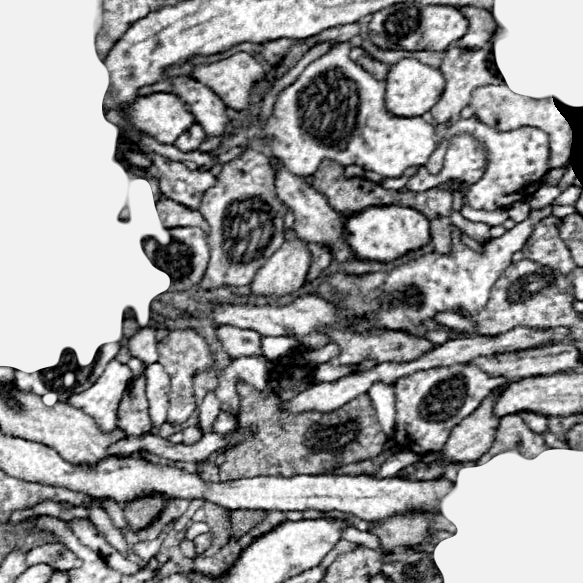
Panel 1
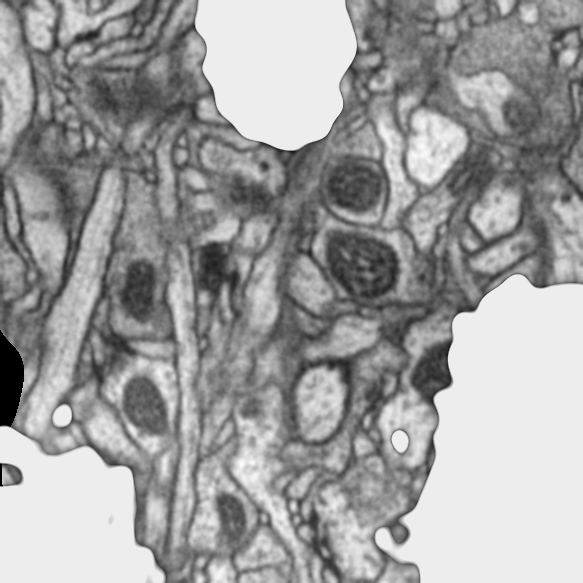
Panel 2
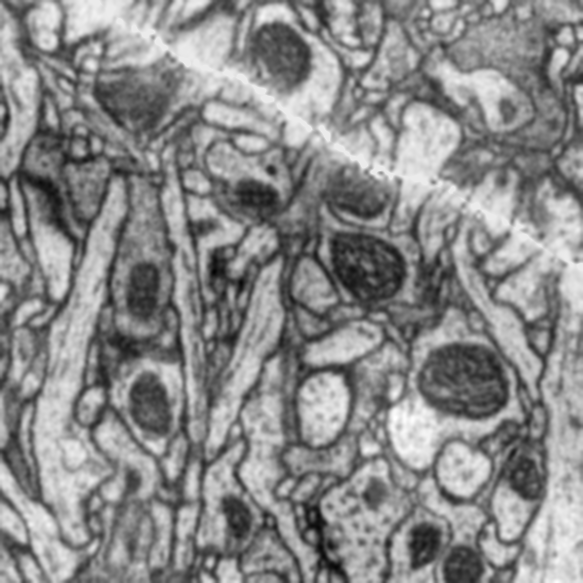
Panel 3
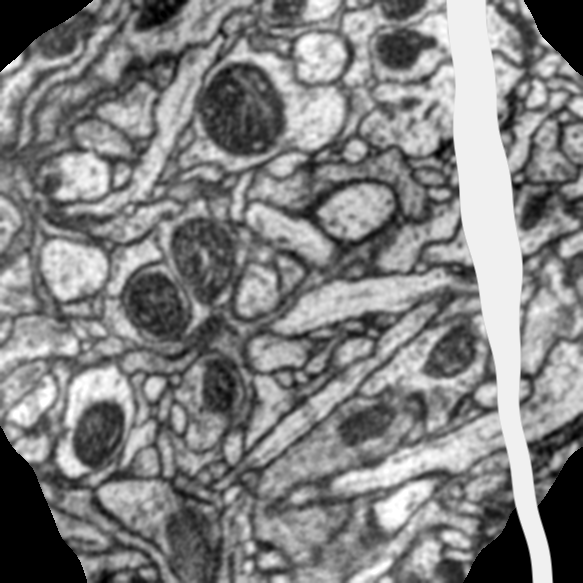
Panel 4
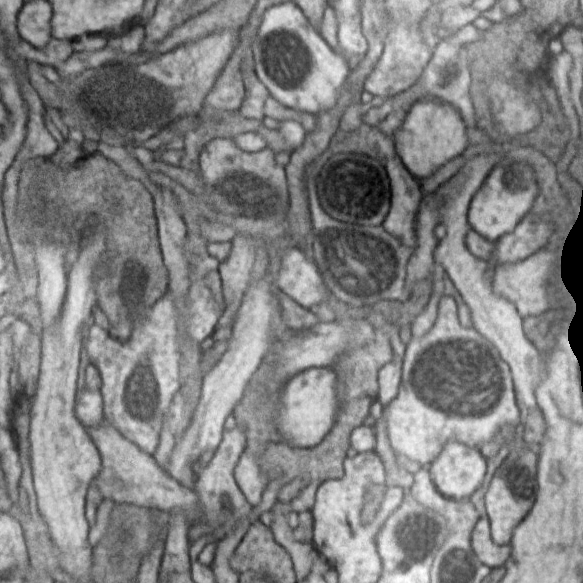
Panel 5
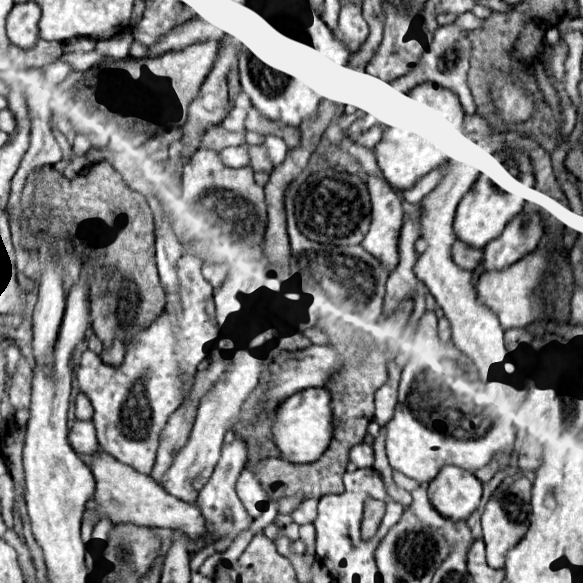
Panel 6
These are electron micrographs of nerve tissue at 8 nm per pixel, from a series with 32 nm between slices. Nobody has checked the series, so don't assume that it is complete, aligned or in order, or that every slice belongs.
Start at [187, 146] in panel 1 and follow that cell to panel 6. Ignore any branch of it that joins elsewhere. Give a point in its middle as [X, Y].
[469, 258]

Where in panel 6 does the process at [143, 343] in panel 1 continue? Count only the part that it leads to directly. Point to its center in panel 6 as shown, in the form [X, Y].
[278, 151]

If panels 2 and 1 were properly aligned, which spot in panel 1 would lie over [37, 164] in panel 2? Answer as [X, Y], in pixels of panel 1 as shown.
[239, 571]

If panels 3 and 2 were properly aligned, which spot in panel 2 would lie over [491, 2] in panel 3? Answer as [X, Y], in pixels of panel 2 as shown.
[497, 5]

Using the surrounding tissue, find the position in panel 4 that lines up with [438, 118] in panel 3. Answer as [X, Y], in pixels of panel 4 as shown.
[51, 269]

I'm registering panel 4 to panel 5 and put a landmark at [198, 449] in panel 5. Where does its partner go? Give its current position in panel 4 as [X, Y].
[456, 278]

